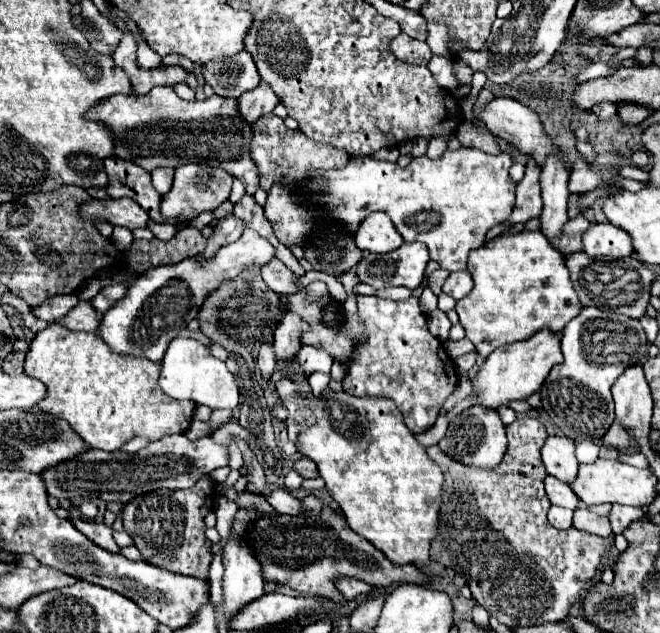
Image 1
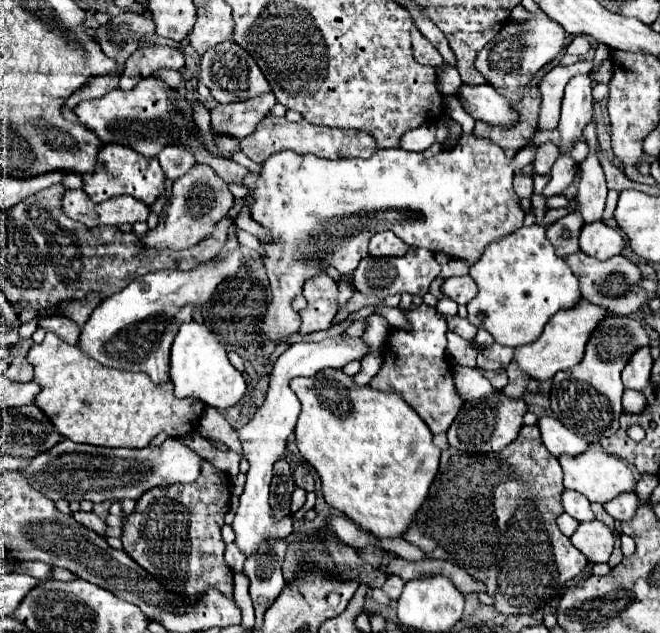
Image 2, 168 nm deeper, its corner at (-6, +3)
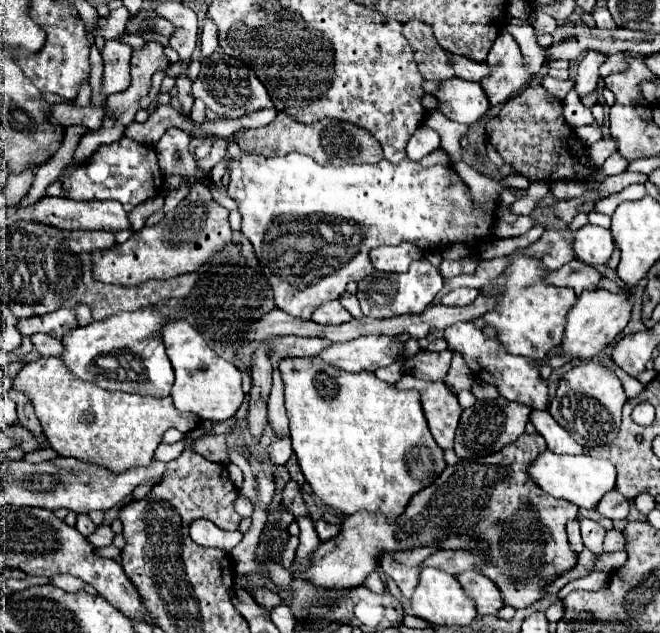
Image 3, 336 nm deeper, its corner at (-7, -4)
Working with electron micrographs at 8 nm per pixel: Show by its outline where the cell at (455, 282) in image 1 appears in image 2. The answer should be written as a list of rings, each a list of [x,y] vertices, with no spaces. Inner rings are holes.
[[[469,275],[449,277],[449,279],[445,279],[441,293],[459,305],[467,305],[477,295],[477,283]]]

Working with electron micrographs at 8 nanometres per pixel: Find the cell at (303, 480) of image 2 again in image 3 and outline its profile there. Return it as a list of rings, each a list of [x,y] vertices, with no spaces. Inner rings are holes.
[[[290,480],[282,492],[282,502],[288,506],[288,510],[292,510],[292,514],[298,518],[298,516],[306,516],[308,514],[308,508],[302,500],[302,492],[300,492],[300,486],[296,480]]]

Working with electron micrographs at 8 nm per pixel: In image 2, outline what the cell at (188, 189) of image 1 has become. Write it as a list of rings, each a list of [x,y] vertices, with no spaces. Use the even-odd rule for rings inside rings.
[[[197,163],[181,179],[173,183],[173,195],[165,203],[157,227],[147,231],[139,241],[143,243],[143,247],[153,249],[181,251],[187,247],[195,247],[195,243],[211,235],[215,223],[225,219],[231,207],[233,207],[233,195],[227,189],[227,183],[221,177],[217,177],[211,167]]]

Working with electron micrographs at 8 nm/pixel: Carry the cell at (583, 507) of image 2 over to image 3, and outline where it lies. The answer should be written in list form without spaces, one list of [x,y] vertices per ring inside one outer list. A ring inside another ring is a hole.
[[[578,518],[578,522],[580,522],[584,546],[590,548],[592,552],[602,552],[602,540],[604,540],[606,530],[598,522],[588,520],[588,518]]]

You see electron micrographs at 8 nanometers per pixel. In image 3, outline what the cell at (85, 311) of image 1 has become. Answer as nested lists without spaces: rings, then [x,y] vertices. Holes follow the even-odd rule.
[[[34,334],[32,344],[42,356],[62,356],[62,352],[64,352],[62,340],[52,338],[50,334]]]

